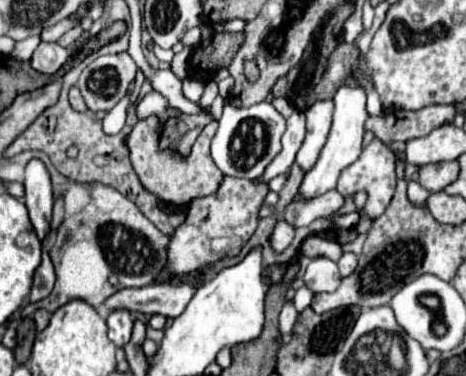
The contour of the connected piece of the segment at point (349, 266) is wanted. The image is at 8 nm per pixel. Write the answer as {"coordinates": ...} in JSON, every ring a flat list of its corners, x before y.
{"coordinates":[[342,254,342,258,338,260,338,268,340,268,342,278,350,276,350,272,354,272,356,266,358,266,358,258,354,254]]}

